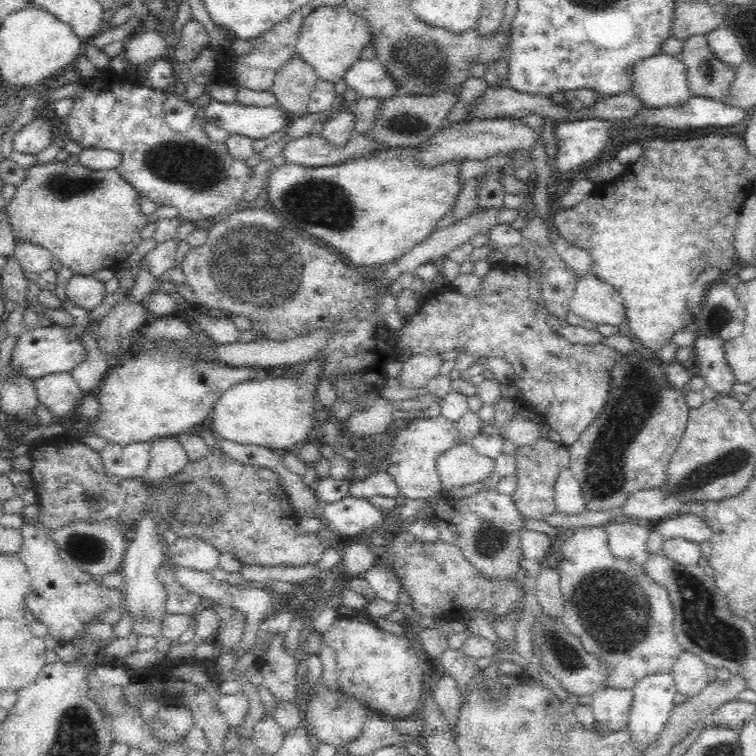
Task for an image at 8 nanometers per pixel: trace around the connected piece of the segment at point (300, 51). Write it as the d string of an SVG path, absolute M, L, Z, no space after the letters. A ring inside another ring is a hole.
M345 4L335 9L322 7L312 11L301 24L300 36L297 42L297 54L316 71L319 80L335 85L336 82L340 82L344 78L348 69L361 59L360 54L368 46L368 43L368 23L364 18L348 10Z

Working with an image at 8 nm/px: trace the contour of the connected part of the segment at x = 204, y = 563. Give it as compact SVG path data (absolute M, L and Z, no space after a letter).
M180 537L168 549L167 562L197 571L212 571L220 564L221 552L209 542L196 537Z

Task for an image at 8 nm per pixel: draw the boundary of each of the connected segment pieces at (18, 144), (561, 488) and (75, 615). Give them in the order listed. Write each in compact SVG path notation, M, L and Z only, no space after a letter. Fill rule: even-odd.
M39 118L33 120L15 134L13 150L38 158L38 154L52 144L52 130L52 124L48 121Z
M569 468L563 470L558 476L555 484L555 501L557 512L566 514L566 516L580 516L590 511L584 501L581 484L574 478Z
M24 517L21 536L23 536L23 545L17 552L17 556L26 565L31 580L28 594L24 598L26 607L28 607L36 621L47 626L48 635L55 641L58 641L59 644L70 642L80 630L85 628L85 624L90 624L94 620L94 616L98 612L102 612L104 608L108 608L108 606L121 606L123 604L124 592L120 588L104 589L104 587L100 587L96 583L96 580L91 575L84 572L80 567L65 563L59 555L56 543L45 528L33 522L28 524L28 522L25 522Z

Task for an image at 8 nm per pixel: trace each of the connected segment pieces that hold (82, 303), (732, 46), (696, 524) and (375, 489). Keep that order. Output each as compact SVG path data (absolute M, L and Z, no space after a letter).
M88 275L72 276L66 284L65 293L67 300L74 306L88 312L95 310L107 295L104 283Z
M727 26L717 28L706 37L709 47L721 58L722 62L737 67L746 61L746 52L731 28Z
M690 513L668 519L656 526L656 529L664 539L683 538L696 544L711 536L711 529L702 517Z
M386 469L373 470L372 475L362 481L358 481L358 478L352 479L349 494L367 499L372 496L386 496L386 498L401 496L394 477Z

